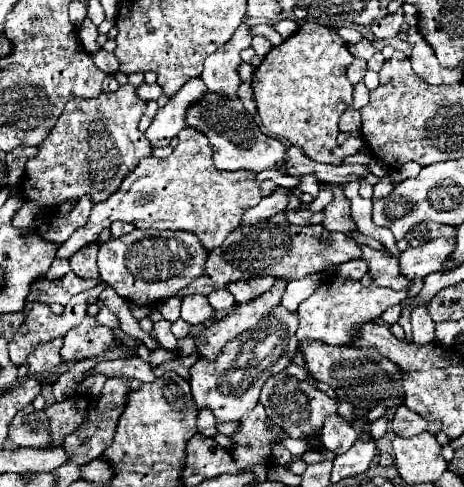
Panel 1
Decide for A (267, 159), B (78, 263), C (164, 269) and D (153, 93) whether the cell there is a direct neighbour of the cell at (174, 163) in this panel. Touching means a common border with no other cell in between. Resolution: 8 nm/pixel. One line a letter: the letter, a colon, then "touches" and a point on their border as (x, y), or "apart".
A: touches (212, 153)
B: touches (83, 247)
C: touches (176, 230)
D: apart

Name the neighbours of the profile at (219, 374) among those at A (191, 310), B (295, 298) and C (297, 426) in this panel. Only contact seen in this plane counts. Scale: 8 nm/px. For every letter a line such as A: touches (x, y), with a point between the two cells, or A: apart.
A: apart
B: touches (287, 309)
C: touches (265, 381)

